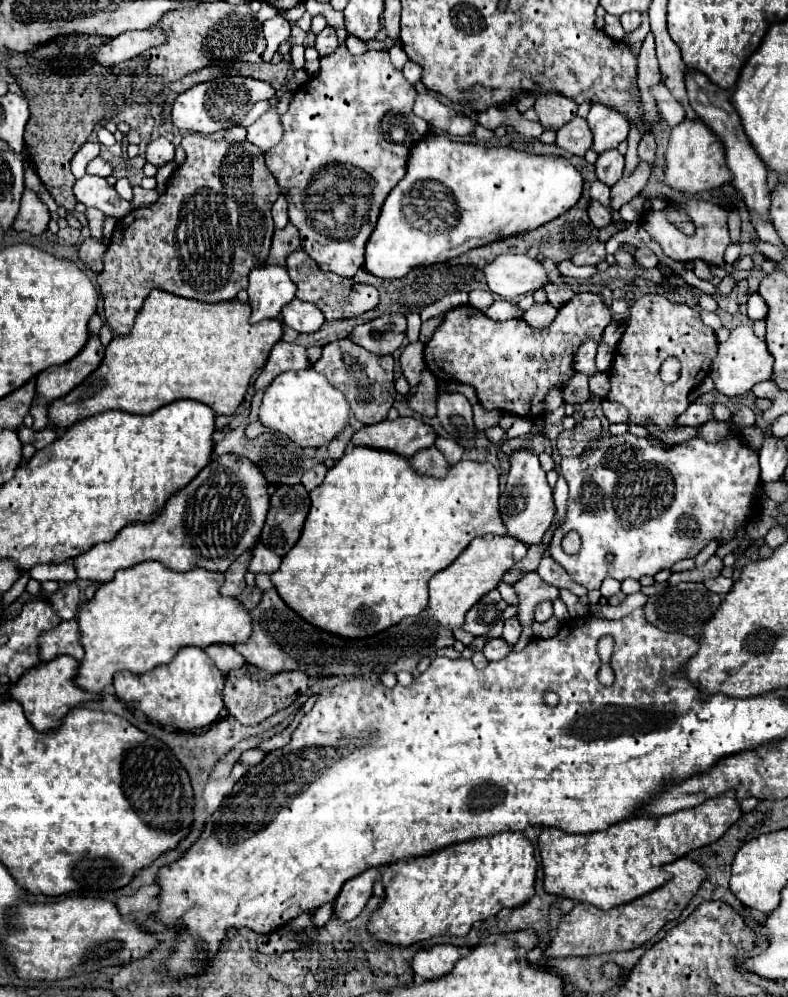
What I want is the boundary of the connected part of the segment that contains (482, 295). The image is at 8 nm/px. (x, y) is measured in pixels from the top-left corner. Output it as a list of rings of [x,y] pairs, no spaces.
[[[472,291],[470,293],[470,305],[478,307],[482,313],[494,303],[494,295],[490,291]]]

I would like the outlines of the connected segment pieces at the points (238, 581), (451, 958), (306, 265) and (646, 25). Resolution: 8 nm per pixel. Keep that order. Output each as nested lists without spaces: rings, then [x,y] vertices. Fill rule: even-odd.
[[[246,551],[228,567],[228,571],[224,573],[224,585],[220,587],[220,595],[238,597],[242,593],[242,589],[246,587],[244,573],[246,573],[246,567],[250,563],[250,557],[252,557],[252,551]]]
[[[436,945],[436,947],[430,947],[430,949],[416,951],[412,967],[414,967],[414,973],[420,979],[432,981],[432,979],[440,979],[446,973],[450,973],[460,959],[462,959],[462,953],[460,953],[458,947]]]
[[[298,249],[292,257],[288,257],[288,273],[298,287],[296,297],[314,303],[328,321],[342,317],[356,317],[360,313],[374,309],[374,305],[378,303],[378,293],[376,289],[372,289],[372,285],[356,285],[352,279],[344,279],[340,275],[320,271],[320,267],[304,253],[304,249]]]
[[[648,10],[642,13],[642,24],[641,26],[633,31],[632,33],[628,33],[626,35],[626,39],[624,39],[624,43],[636,43],[643,42],[646,35],[650,32],[650,23],[648,18]]]

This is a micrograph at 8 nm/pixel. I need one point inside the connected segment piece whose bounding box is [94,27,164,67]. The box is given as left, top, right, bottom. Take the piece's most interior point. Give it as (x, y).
(129, 45)

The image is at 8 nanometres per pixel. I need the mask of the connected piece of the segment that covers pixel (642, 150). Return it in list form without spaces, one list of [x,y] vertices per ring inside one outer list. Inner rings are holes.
[[[644,135],[642,141],[640,141],[640,147],[638,147],[638,153],[640,153],[640,161],[644,163],[654,163],[656,161],[656,143],[654,143],[654,137],[652,135]]]

